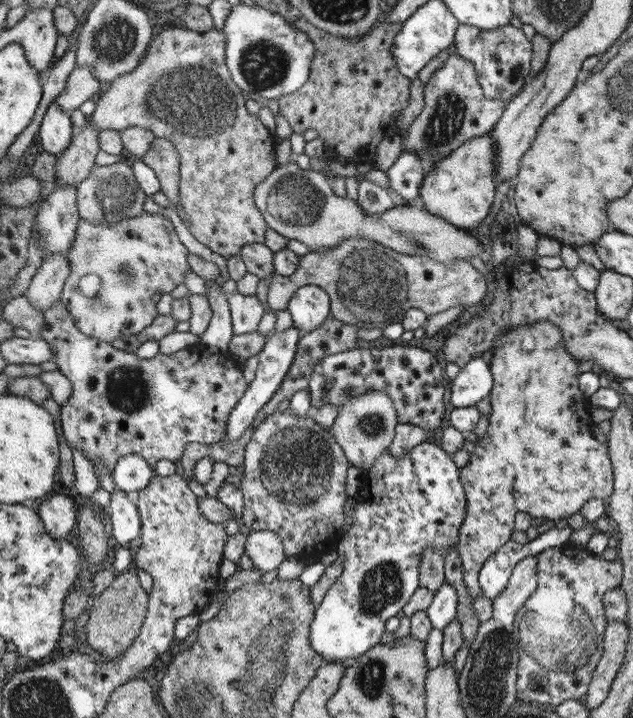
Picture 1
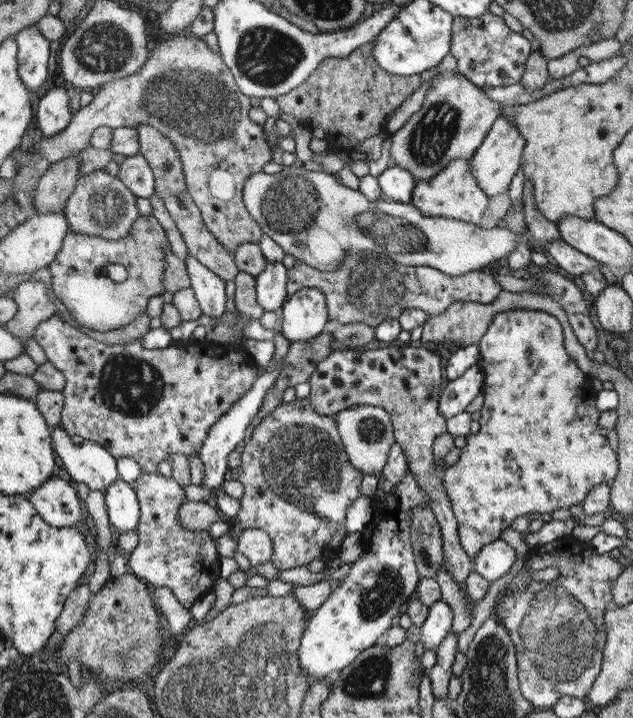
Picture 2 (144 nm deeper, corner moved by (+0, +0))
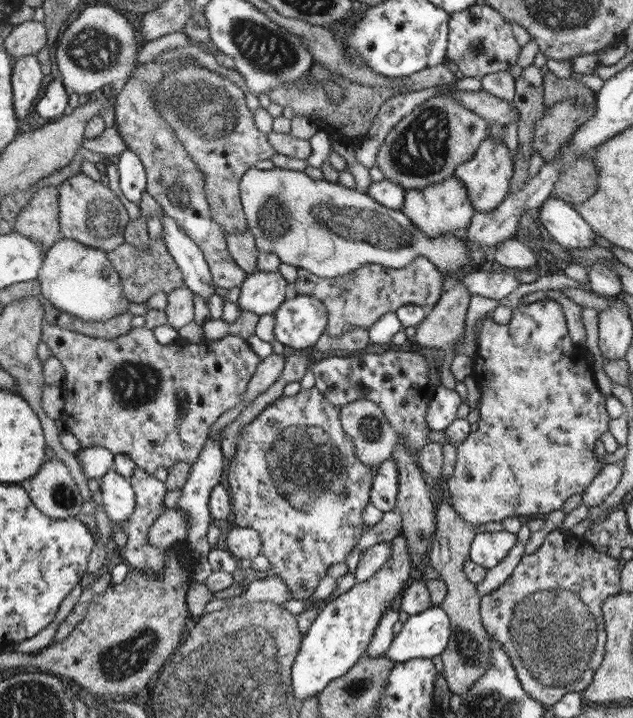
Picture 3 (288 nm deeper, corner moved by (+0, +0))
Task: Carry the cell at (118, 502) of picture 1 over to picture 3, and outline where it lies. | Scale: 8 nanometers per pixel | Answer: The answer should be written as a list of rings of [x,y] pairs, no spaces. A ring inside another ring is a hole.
[[[109,470],[103,478],[99,478],[99,502],[107,512],[109,520],[125,526],[135,510],[135,492],[127,478],[121,478],[115,470]]]

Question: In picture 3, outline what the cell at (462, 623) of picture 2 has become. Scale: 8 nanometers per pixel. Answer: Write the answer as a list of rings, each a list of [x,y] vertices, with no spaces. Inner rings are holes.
[[[439,502],[435,504],[435,516],[437,516],[437,532],[435,532],[435,540],[429,548],[429,564],[435,570],[435,574],[439,576],[439,580],[445,584],[447,594],[443,598],[443,602],[439,604],[439,608],[447,614],[449,618],[449,644],[445,648],[445,652],[441,654],[443,660],[443,676],[447,680],[447,686],[453,694],[465,694],[477,678],[481,678],[483,670],[487,668],[487,654],[489,654],[489,638],[487,638],[487,630],[481,624],[481,616],[479,616],[479,602],[481,602],[481,594],[477,590],[475,584],[471,584],[465,576],[465,562],[469,558],[469,546],[475,538],[475,534],[487,532],[505,532],[501,522],[487,522],[481,524],[477,528],[467,526],[467,522],[463,522],[453,506],[449,502]]]

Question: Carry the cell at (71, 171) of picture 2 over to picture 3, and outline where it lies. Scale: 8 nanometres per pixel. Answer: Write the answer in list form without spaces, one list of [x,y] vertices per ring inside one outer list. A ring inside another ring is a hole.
[[[51,184],[39,188],[27,206],[17,214],[13,232],[29,236],[45,246],[53,246],[61,240],[59,230],[59,186]]]

